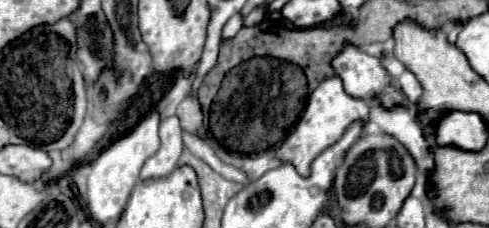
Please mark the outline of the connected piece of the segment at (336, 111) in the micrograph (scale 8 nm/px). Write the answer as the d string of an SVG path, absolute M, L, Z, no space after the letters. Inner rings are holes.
M339 76L325 78L319 82L319 86L309 96L309 102L307 102L297 126L289 132L289 136L275 150L275 154L281 162L291 162L299 174L307 176L311 162L317 154L321 154L325 148L335 144L353 120L365 120L367 122L367 118L369 118L367 100L359 100L359 98L349 96L343 90L343 82L339 80Z

